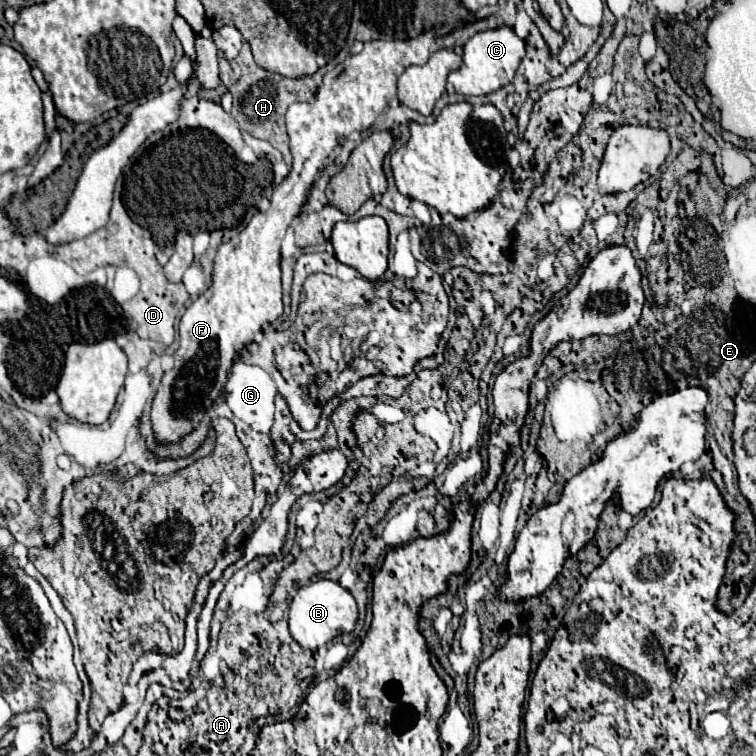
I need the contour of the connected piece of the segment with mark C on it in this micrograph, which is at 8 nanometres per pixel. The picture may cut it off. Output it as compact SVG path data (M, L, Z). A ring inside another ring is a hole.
M500 25L494 29L480 31L466 41L462 65L448 75L448 83L454 87L456 93L462 93L462 95L488 95L508 83L512 83L514 73L516 73L518 63L524 57L524 53L526 53L524 41L518 39L510 27Z

